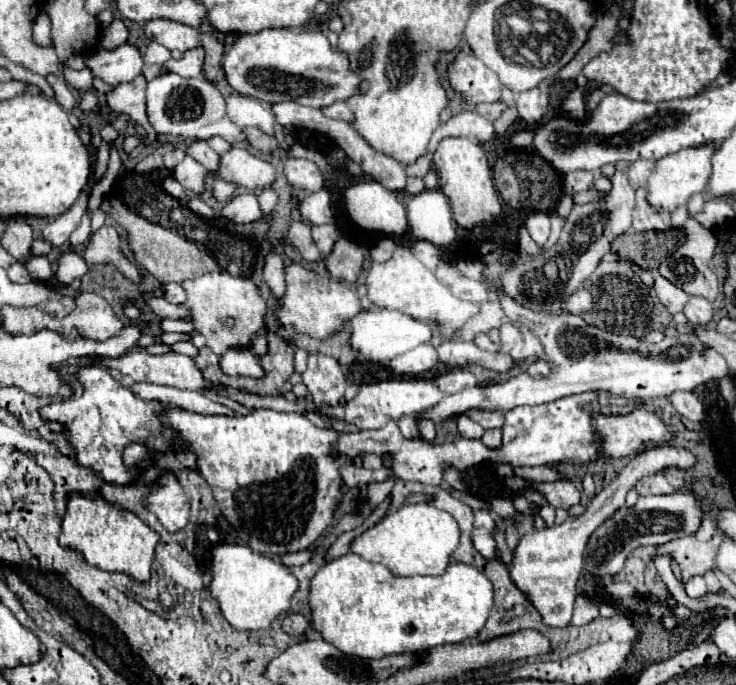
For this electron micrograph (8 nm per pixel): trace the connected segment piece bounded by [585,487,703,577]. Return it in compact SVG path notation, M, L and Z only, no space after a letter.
M679 487L669 495L647 495L639 497L635 507L621 507L611 519L607 519L589 539L585 549L587 569L597 575L615 575L623 569L623 561L629 553L641 545L663 545L671 539L679 539L685 535L693 535L701 525L703 509L699 505L697 495L689 487Z

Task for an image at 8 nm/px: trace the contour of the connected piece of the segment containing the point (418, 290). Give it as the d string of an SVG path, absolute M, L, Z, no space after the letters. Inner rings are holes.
M397 247L393 257L389 261L373 261L367 273L367 297L377 307L387 307L395 311L403 311L415 319L423 321L437 321L441 327L441 335L445 339L453 337L453 333L459 332L462 339L472 341L475 335L467 331L467 323L481 313L483 303L469 303L463 299L457 299L449 287L445 287L441 281L437 281L435 273L427 269L407 247Z

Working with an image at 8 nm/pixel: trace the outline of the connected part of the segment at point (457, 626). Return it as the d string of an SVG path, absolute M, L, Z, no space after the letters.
M347 553L323 565L311 579L311 621L325 641L333 643L345 655L359 655L363 659L383 659L399 653L419 653L445 643L461 643L473 639L485 627L493 607L491 581L471 565L451 563L439 577L415 575L395 577L385 565L365 561L357 553Z

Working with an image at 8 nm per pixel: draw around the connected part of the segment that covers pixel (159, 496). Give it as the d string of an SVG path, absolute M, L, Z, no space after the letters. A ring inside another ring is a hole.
M171 471L161 473L159 489L147 495L145 501L169 533L175 533L187 525L189 501Z

